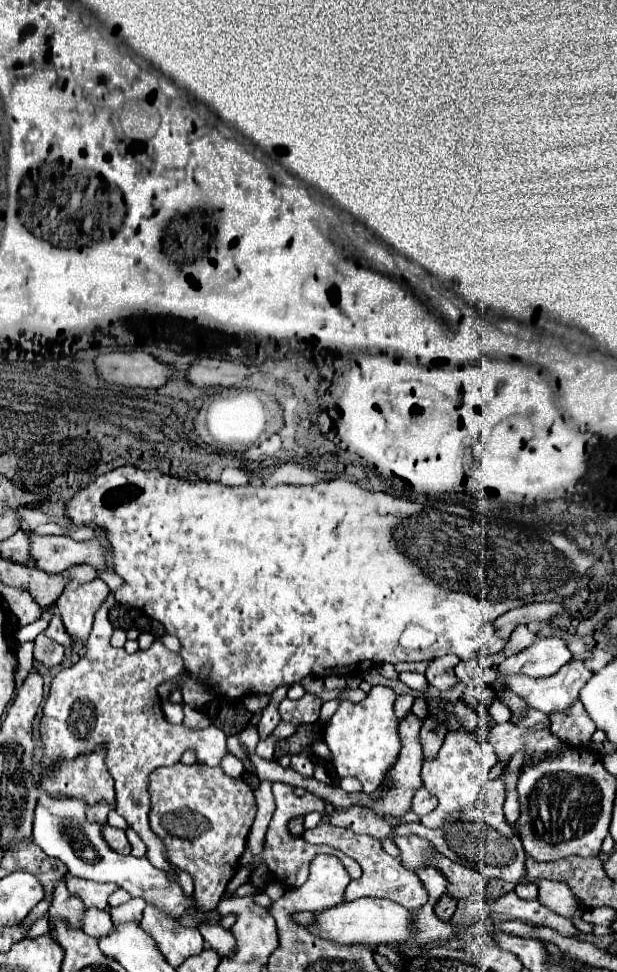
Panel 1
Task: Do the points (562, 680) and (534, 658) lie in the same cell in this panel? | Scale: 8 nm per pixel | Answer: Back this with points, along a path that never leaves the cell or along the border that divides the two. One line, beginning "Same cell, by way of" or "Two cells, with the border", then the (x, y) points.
Two cells, with the border (506, 688), (505, 677), (508, 674), (518, 673), (532, 678), (545, 678), (553, 676), (570, 660), (573, 660)

